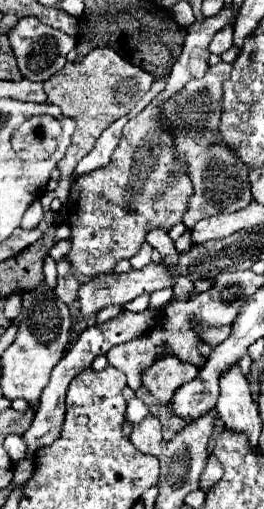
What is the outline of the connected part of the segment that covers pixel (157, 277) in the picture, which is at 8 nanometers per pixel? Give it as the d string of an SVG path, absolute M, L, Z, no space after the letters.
M148 264L144 270L130 270L128 274L100 274L98 278L90 278L80 286L80 318L96 316L100 310L108 306L124 306L126 302L134 300L140 294L152 294L154 290L168 288L172 284L170 274L166 274L166 266L162 264Z

